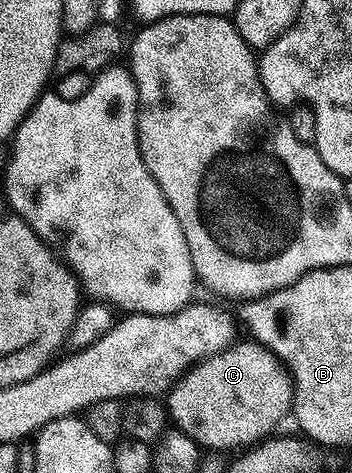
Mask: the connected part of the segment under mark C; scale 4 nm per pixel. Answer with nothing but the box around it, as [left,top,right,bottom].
[164,340,294,450]

